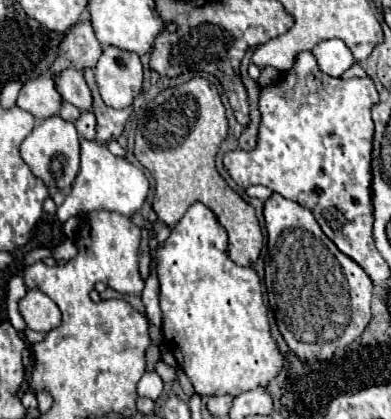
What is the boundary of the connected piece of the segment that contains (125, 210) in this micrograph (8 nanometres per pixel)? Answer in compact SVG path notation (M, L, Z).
M81 138L81 168L71 186L69 196L57 208L57 218L61 222L67 222L71 216L81 216L99 210L111 210L123 216L131 216L143 206L147 194L149 194L149 182L139 168L129 164L125 158L113 156L103 144Z

